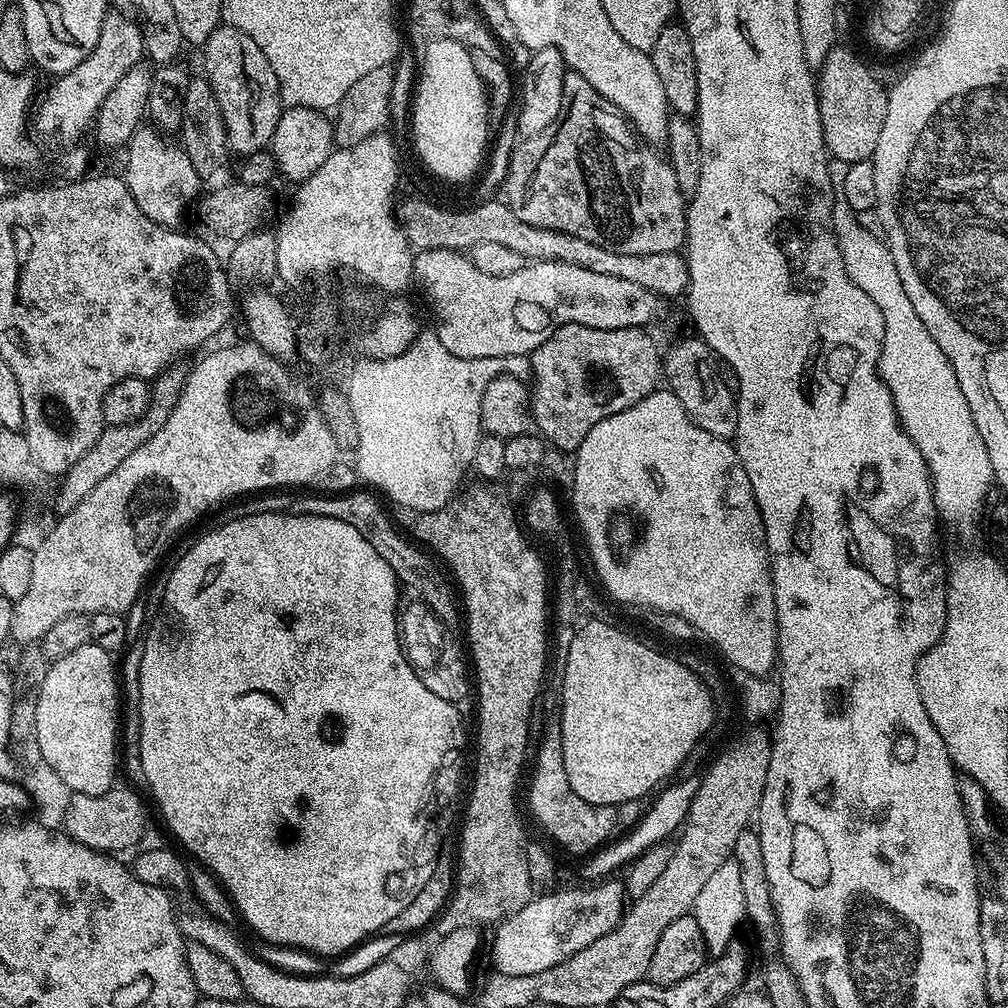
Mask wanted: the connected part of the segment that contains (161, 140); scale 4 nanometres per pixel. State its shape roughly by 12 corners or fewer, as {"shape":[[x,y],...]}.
{"shape":[[155,127],[128,141],[122,178],[150,222],[179,229],[202,192]]}

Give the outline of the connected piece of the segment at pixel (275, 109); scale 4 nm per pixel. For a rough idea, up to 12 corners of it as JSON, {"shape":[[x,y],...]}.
{"shape":[[221,23],[202,45],[237,157],[265,151],[282,111],[266,54]]}

